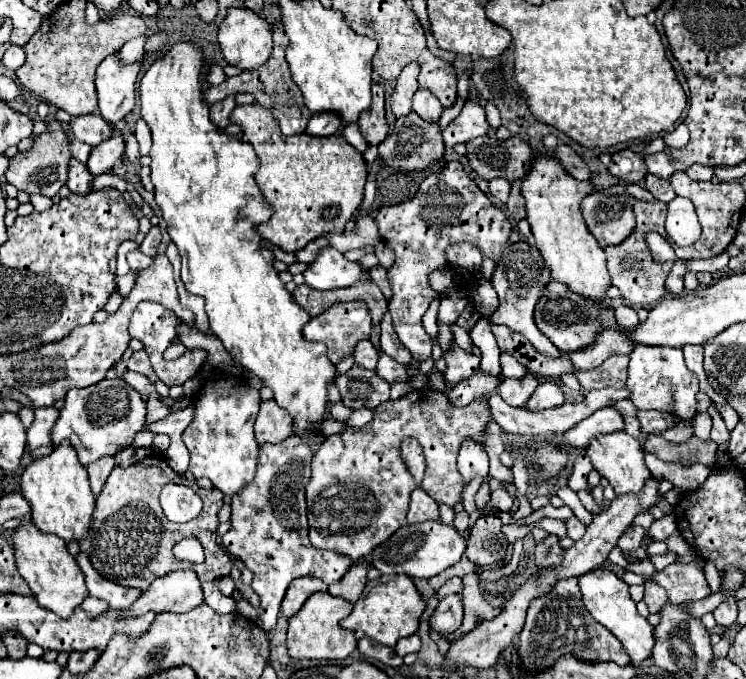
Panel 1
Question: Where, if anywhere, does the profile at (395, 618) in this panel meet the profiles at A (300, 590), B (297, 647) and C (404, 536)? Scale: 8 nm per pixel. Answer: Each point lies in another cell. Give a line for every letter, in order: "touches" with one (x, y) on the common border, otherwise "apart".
A: apart
B: touches (345, 617)
C: touches (399, 572)

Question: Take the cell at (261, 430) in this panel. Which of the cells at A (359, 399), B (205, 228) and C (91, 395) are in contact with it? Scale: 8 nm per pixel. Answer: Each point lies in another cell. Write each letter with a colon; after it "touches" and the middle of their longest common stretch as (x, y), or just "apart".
A: apart
B: touches (288, 413)
C: apart

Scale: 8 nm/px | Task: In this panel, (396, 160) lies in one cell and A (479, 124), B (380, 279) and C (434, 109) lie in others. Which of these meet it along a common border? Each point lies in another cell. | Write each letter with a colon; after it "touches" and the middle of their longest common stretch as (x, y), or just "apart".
A: touches (443, 139)
B: apart
C: touches (422, 118)

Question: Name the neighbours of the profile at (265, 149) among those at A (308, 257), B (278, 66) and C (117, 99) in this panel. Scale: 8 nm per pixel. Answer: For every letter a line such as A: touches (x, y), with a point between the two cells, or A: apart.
A: touches (308, 243)
B: touches (276, 121)
C: apart

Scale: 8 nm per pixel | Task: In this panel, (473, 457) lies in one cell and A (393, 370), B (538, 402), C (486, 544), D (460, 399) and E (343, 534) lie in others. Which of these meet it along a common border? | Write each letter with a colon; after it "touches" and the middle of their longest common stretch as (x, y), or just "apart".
A: apart
B: apart
C: apart
D: apart
E: touches (458, 454)

